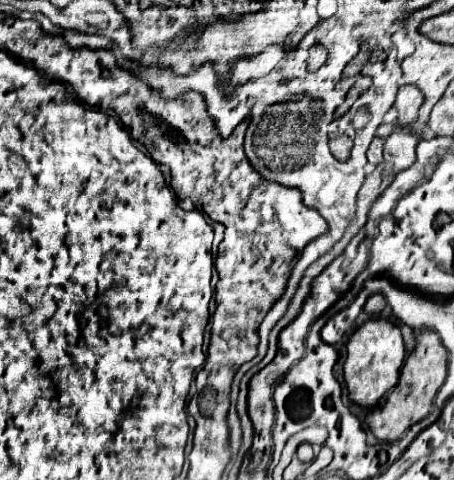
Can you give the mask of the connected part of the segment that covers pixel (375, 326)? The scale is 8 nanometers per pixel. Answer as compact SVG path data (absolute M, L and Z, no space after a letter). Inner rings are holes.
M384 319L366 321L354 335L348 339L348 357L344 363L344 381L348 387L348 397L366 409L374 409L382 397L396 387L400 377L400 367L404 363L404 341L396 325Z

